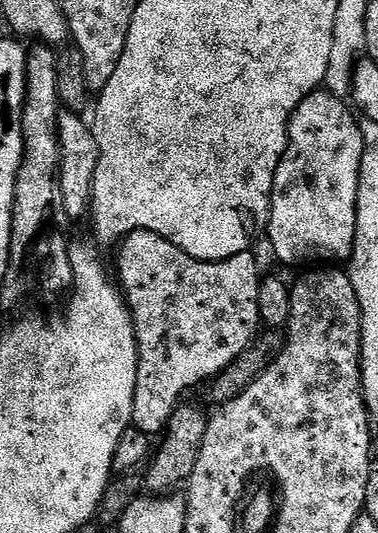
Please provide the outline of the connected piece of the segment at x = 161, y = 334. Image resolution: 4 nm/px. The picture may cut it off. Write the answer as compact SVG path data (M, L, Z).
M150 227L138 228L124 236L118 248L117 280L131 309L131 321L135 324L139 347L137 390L133 394L131 423L148 434L159 434L166 429L169 418L190 388L203 383L206 385L221 370L225 370L225 366L229 366L229 362L233 362L245 346L255 341L261 328L257 310L261 271L254 251L242 252L228 260L198 260L185 254L183 248L178 248L161 234L151 231Z

